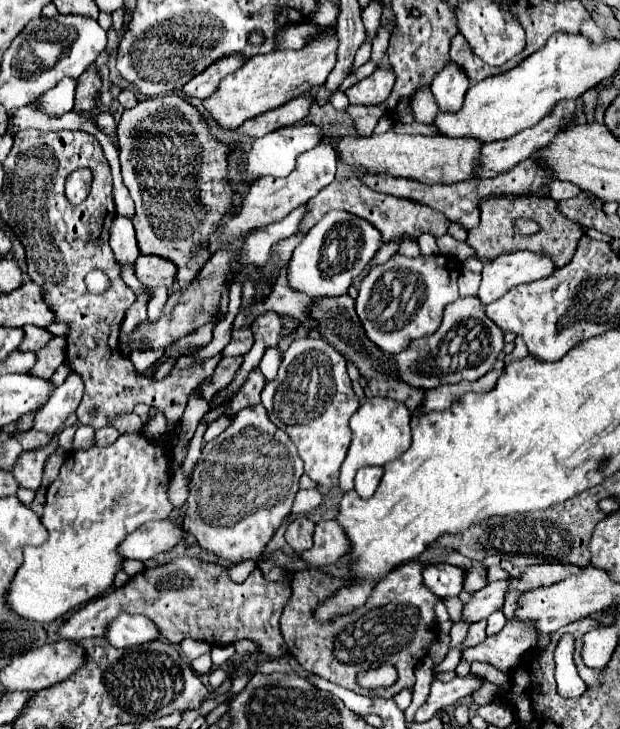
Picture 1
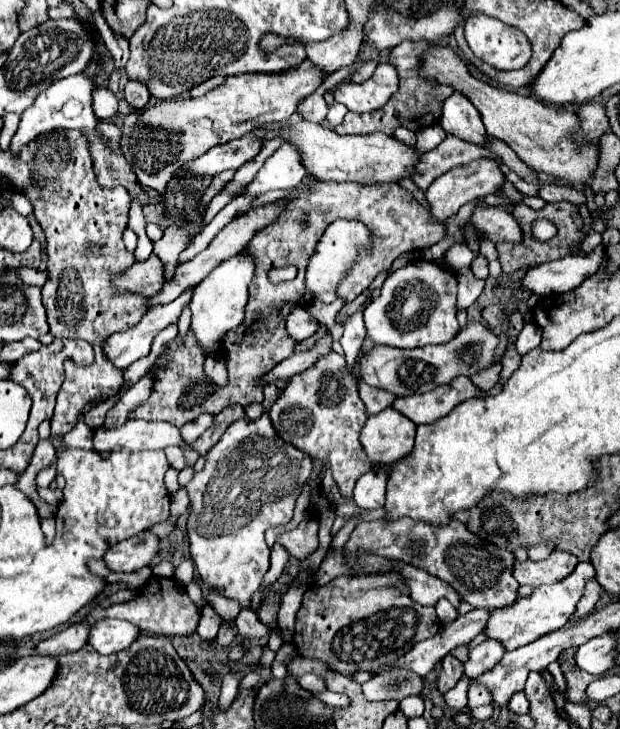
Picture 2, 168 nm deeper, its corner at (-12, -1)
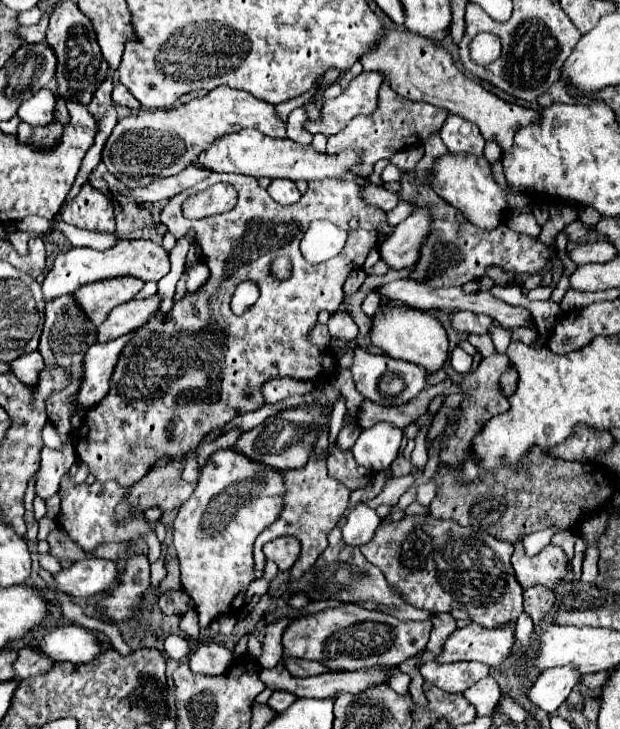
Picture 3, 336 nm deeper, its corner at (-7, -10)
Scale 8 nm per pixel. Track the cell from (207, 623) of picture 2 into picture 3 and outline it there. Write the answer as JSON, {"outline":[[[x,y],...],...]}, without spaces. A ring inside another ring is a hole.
{"outline":[[[231,448],[215,452],[201,472],[201,480],[187,502],[181,504],[177,518],[173,520],[173,544],[181,562],[181,586],[189,594],[201,620],[201,628],[207,628],[221,614],[239,614],[245,600],[245,590],[253,580],[253,542],[255,538],[279,518],[283,486],[279,486],[279,472],[267,470],[267,466],[255,466],[239,458]]]}

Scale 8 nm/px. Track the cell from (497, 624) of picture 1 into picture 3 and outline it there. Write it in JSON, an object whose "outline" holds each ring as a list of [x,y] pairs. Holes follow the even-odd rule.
{"outline":[[[425,658],[419,666],[419,672],[425,682],[445,690],[445,692],[465,692],[479,678],[489,676],[489,666],[479,662],[455,662],[455,664],[437,664],[431,658]]]}

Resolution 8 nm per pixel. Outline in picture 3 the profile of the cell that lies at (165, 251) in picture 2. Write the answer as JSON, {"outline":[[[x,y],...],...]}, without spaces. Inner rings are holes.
{"outline":[[[219,86],[189,104],[181,104],[171,110],[141,110],[119,120],[105,142],[101,160],[127,188],[139,188],[149,180],[175,176],[195,160],[195,154],[207,150],[207,146],[223,134],[239,132],[241,128],[257,128],[261,134],[271,138],[287,138],[285,126],[279,124],[279,118],[275,118],[273,112],[275,106],[259,102],[245,90]]]}

